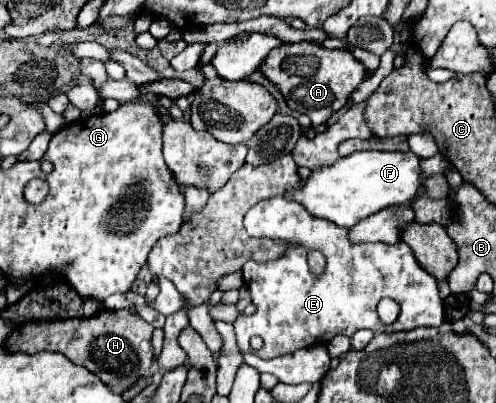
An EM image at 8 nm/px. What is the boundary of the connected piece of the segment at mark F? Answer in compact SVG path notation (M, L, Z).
M354 152L352 156L338 158L332 166L314 170L300 190L290 190L286 196L298 200L306 210L318 218L332 220L338 226L352 228L358 220L372 216L392 204L410 206L422 188L420 156L414 152Z

